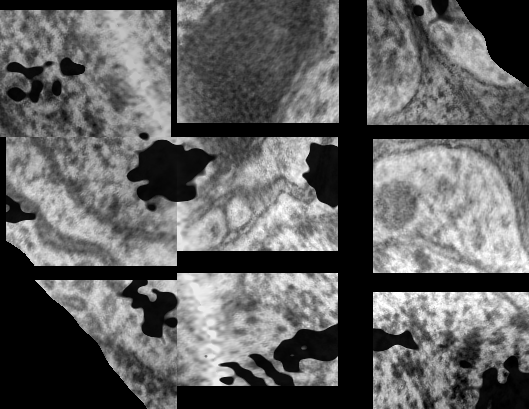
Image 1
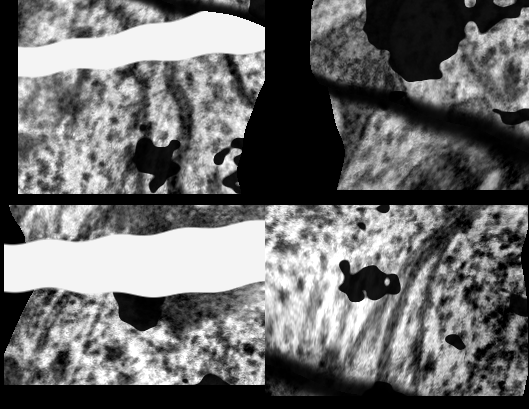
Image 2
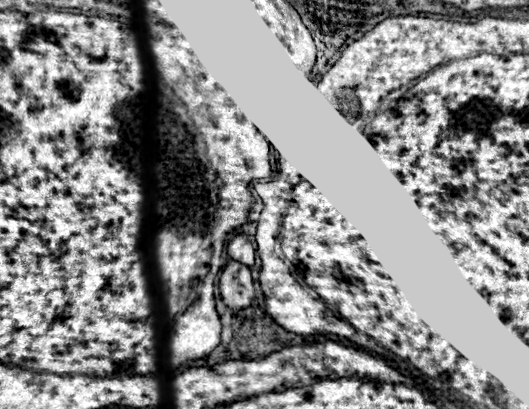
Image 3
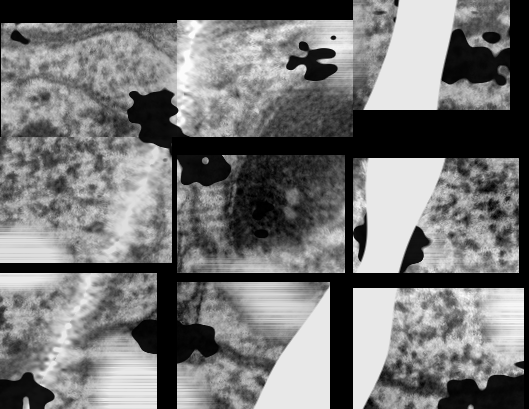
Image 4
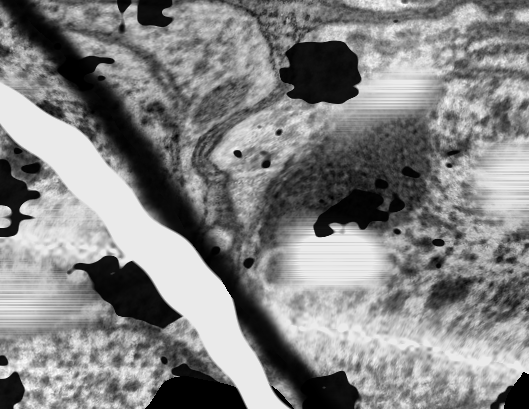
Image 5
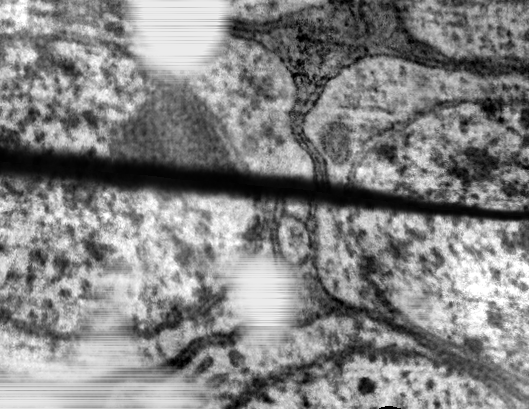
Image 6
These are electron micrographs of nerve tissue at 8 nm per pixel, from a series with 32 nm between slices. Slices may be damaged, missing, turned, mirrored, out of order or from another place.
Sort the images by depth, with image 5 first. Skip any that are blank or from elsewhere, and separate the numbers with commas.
5, 1, 6, 4, 3, 2

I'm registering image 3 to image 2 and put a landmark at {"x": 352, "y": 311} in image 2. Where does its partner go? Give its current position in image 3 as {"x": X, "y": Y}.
{"x": 330, "y": 283}

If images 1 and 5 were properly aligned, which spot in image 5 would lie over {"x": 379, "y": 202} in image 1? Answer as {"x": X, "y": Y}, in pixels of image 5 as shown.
{"x": 224, "y": 113}

